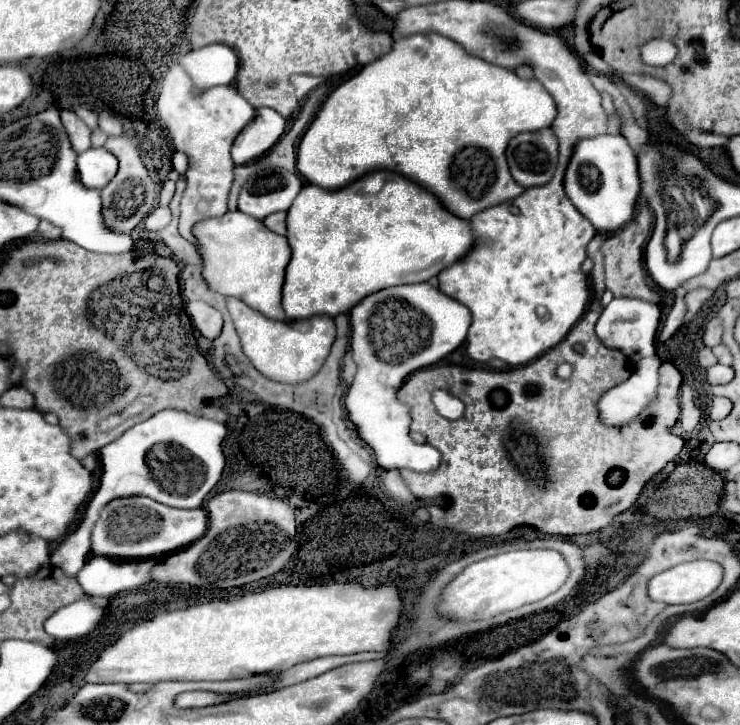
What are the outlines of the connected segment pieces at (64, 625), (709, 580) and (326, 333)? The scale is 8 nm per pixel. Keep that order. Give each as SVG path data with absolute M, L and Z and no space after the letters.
M83 599L57 609L45 621L45 631L55 639L79 639L97 627L103 613L103 609Z
M699 559L675 565L649 581L649 597L667 605L695 603L709 597L723 581L723 567Z
M225 297L227 311L241 337L243 353L251 359L253 367L267 379L279 383L301 383L313 377L329 355L335 341L335 321L329 315L313 315L295 321L273 321L259 311L245 305L241 299Z

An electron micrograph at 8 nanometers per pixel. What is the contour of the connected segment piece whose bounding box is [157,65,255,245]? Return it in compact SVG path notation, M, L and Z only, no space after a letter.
M173 65L165 71L157 109L163 125L173 137L175 149L187 153L189 157L189 169L185 173L187 189L181 199L179 233L193 245L197 245L197 239L193 235L195 223L211 217L221 217L227 211L227 195L235 167L229 151L239 131L253 119L255 109L231 85L213 87L203 95L191 95L191 81L187 79L187 75L183 75L183 69L179 65Z

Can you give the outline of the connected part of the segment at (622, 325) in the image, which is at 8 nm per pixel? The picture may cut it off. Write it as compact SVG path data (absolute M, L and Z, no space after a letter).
M619 297L613 299L599 317L595 325L595 333L601 339L601 343L609 349L621 349L627 357L639 355L639 357L651 357L655 355L655 333L661 319L661 307L657 303L649 303L643 299L629 299Z

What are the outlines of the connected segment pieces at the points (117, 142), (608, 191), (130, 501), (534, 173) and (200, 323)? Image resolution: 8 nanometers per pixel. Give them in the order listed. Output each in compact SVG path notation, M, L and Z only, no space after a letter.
M103 108L98 113L98 125L102 130L111 135L105 143L105 149L109 149L117 159L119 159L119 171L117 175L109 181L109 185L103 187L103 213L107 219L109 227L115 227L115 231L133 231L139 221L149 215L155 207L157 199L157 183L149 177L141 157L139 157L139 145L133 135L119 135L119 114L107 108Z
M601 135L595 139L583 139L583 143L577 143L565 173L565 193L569 201L575 205L575 209L593 225L597 233L617 233L621 227L625 227L635 213L635 203L641 193L637 157L629 147L627 139L623 135Z
M123 497L111 501L99 517L93 531L91 554L107 559L149 559L179 551L199 541L207 531L207 511L175 509L161 505L149 497Z
M551 129L521 133L507 147L507 161L513 179L521 187L547 183L557 167L557 139Z
M191 301L189 315L193 317L193 323L201 331L201 335L205 335L207 339L219 337L221 327L223 327L223 319L221 319L219 311L215 311L211 305L207 305L203 301Z

